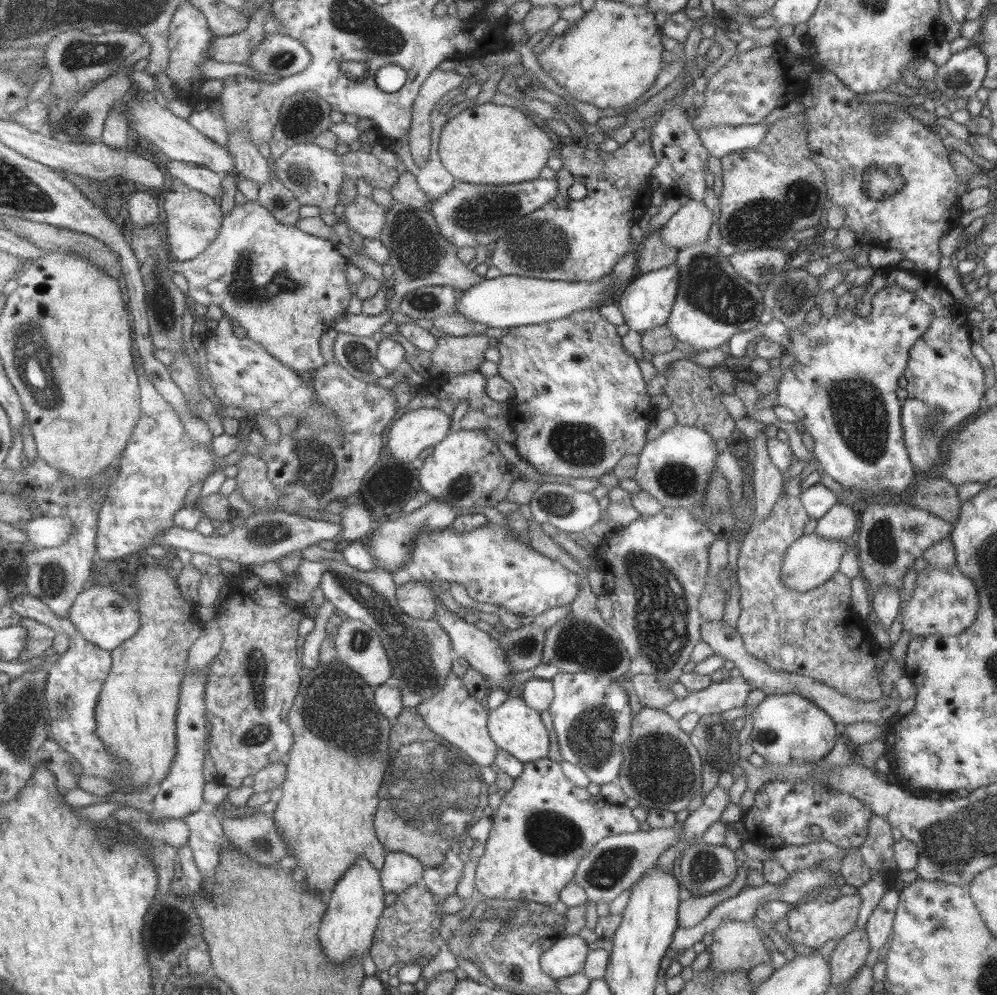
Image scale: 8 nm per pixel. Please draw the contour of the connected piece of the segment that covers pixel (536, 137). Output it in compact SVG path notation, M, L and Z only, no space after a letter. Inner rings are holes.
M490 101L468 106L453 118L446 119L446 124L441 127L438 140L438 156L441 165L448 174L451 174L454 181L469 184L517 184L517 182L539 178L540 171L546 166L554 145L538 125L536 119L523 115L514 107L497 105Z

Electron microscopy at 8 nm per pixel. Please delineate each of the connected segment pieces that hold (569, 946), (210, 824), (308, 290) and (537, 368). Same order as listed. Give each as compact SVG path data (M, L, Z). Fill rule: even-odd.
M576 934L562 936L540 954L540 969L553 979L577 974L582 972L588 952L587 943Z
M196 810L181 818L189 829L187 846L192 850L194 863L204 875L210 875L219 864L222 848L228 846L220 824L221 817L216 813Z
M247 201L241 206L234 207L229 215L225 215L224 222L220 226L220 230L216 240L204 250L203 253L199 253L195 258L189 261L177 261L171 262L171 273L177 273L183 276L187 281L187 292L191 303L197 302L207 306L208 304L216 304L223 312L225 316L228 316L234 323L242 326L246 330L246 337L253 342L258 342L267 354L270 354L277 362L280 362L283 366L286 366L293 372L301 373L305 370L315 370L319 366L324 365L328 359L321 357L318 351L319 348L319 336L327 329L332 328L333 321L340 317L346 311L347 304L351 294L347 290L347 282L345 279L345 272L348 266L347 254L344 250L341 250L338 246L334 246L331 239L323 239L317 235L311 235L309 233L302 232L294 226L285 226L279 224L274 220L273 216L269 214L267 209L261 207L256 201Z
M595 307L574 310L563 318L547 321L541 324L509 327L508 332L496 341L496 348L500 354L496 364L496 375L504 378L514 390L510 406L504 411L509 420L509 426L513 428L515 440L511 443L517 454L529 463L537 472L551 476L571 476L571 478L598 478L602 474L612 472L612 466L624 454L638 455L646 443L645 433L648 425L656 416L656 410L649 403L649 395L645 391L645 381L641 377L638 364L631 354L621 348L620 336L617 336L616 327L605 320Z

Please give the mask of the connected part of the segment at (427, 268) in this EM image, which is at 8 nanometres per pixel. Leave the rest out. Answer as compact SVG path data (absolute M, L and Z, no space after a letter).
M393 201L384 210L385 222L378 239L389 251L388 264L393 268L389 282L389 306L397 308L400 298L410 290L421 286L449 286L459 292L470 289L483 282L485 276L476 276L455 257L455 248L439 234L437 225L429 211L411 208Z

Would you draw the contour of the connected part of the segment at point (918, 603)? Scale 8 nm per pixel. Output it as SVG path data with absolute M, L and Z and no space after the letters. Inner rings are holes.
M954 564L947 568L934 568L927 565L916 573L916 581L910 599L901 600L899 608L901 630L908 632L909 640L919 636L957 636L969 628L977 614L977 593L973 583L965 578Z

